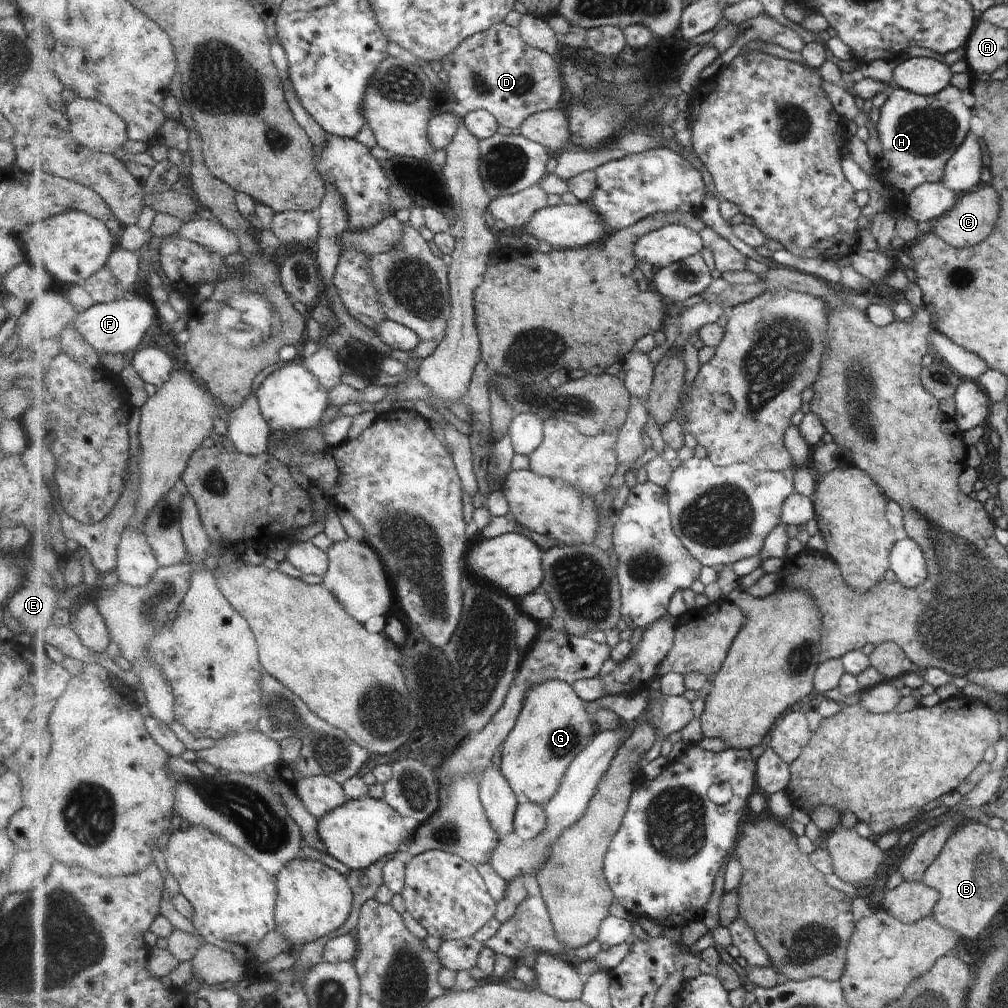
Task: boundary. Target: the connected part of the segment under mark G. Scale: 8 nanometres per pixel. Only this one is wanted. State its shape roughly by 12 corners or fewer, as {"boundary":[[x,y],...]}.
{"boundary":[[561,679],[532,684],[501,750],[545,807],[598,726]]}

